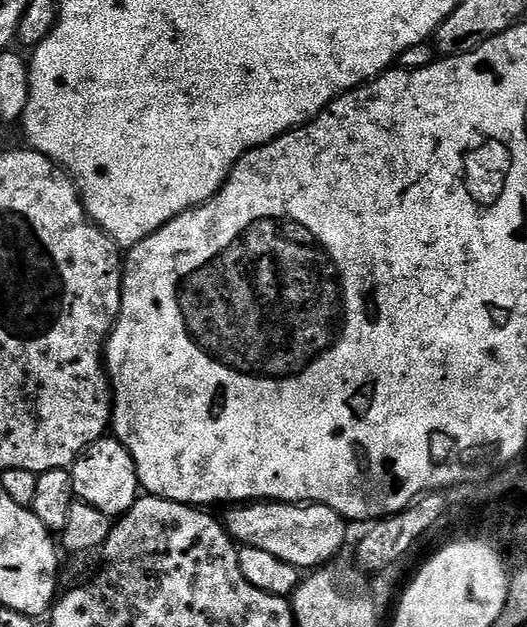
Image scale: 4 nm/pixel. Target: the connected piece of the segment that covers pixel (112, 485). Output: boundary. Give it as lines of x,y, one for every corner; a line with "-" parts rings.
104,434
97,442
90,444
76,458
69,471
73,478
75,499
89,502
89,506
94,506
96,510
101,510
101,514
112,518
126,514
141,495
137,466
129,450
125,450
123,443
115,439
114,435

